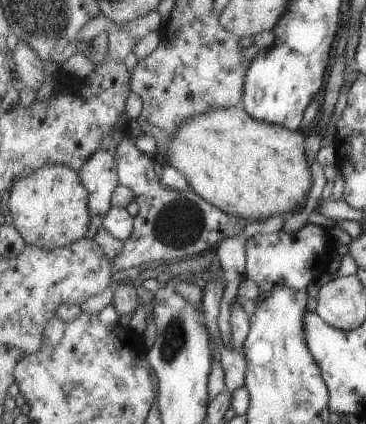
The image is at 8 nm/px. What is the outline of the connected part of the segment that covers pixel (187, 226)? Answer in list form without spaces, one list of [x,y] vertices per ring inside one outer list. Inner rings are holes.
[[[128,132],[120,141],[115,161],[119,183],[134,191],[139,205],[134,232],[125,242],[121,255],[111,263],[115,277],[132,274],[141,263],[167,263],[203,255],[216,249],[224,239],[249,233],[254,226],[254,220],[225,213],[195,192],[165,187],[156,171],[156,162],[136,147],[135,139]]]

